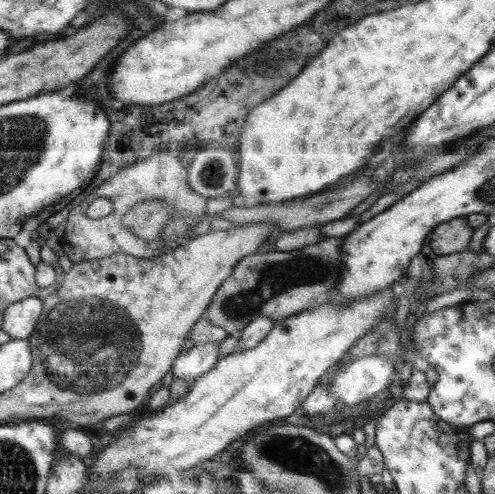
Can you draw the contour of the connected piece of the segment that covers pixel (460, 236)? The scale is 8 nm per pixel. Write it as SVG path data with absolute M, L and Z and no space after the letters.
M467 217L452 218L435 226L430 234L430 247L437 256L452 255L467 249L474 228L467 222Z

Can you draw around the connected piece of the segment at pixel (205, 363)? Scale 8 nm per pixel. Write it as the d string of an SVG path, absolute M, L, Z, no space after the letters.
M210 341L195 346L184 354L179 354L170 370L174 375L174 380L196 380L205 372L212 370L212 367L219 361L218 348L220 348L219 342Z

